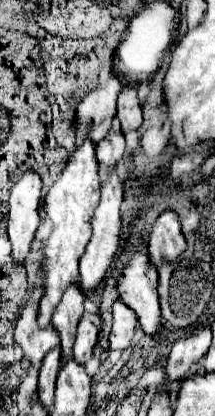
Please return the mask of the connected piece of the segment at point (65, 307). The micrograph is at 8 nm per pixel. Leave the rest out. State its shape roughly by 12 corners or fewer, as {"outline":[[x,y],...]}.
{"outline":[[65,289],[51,323],[61,335],[63,361],[71,353],[85,293]]}

